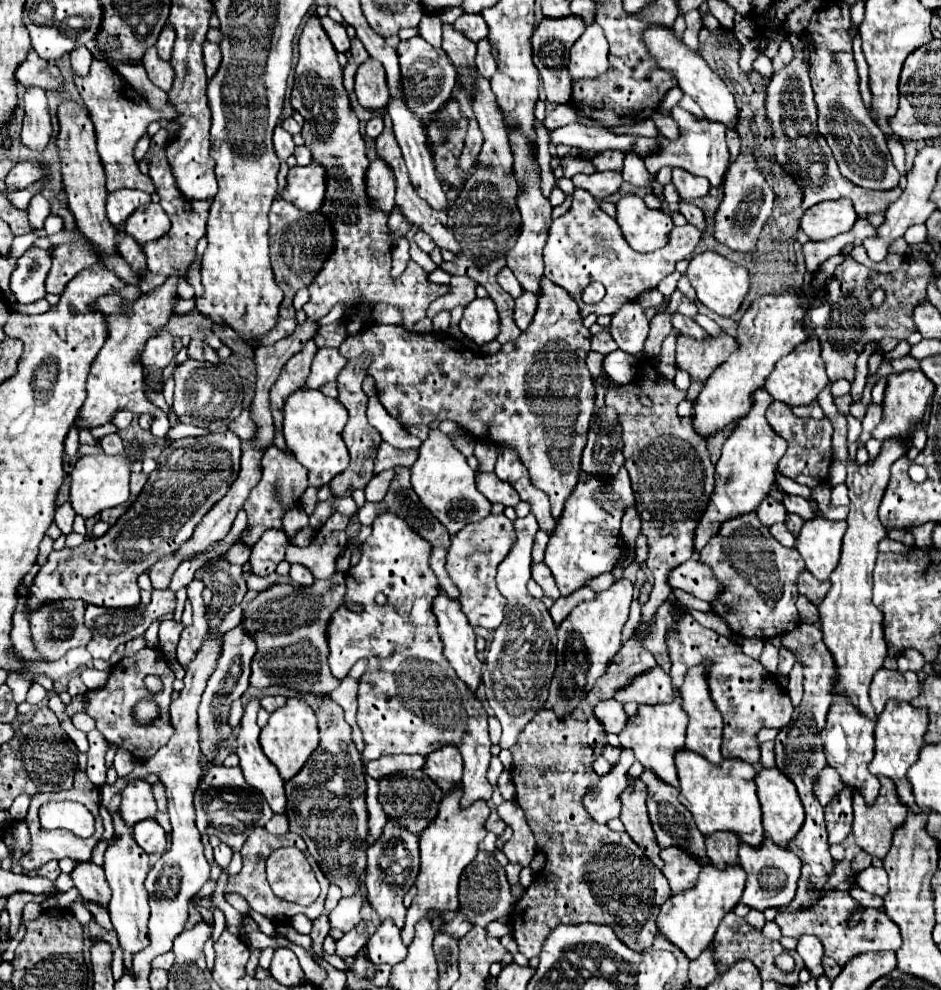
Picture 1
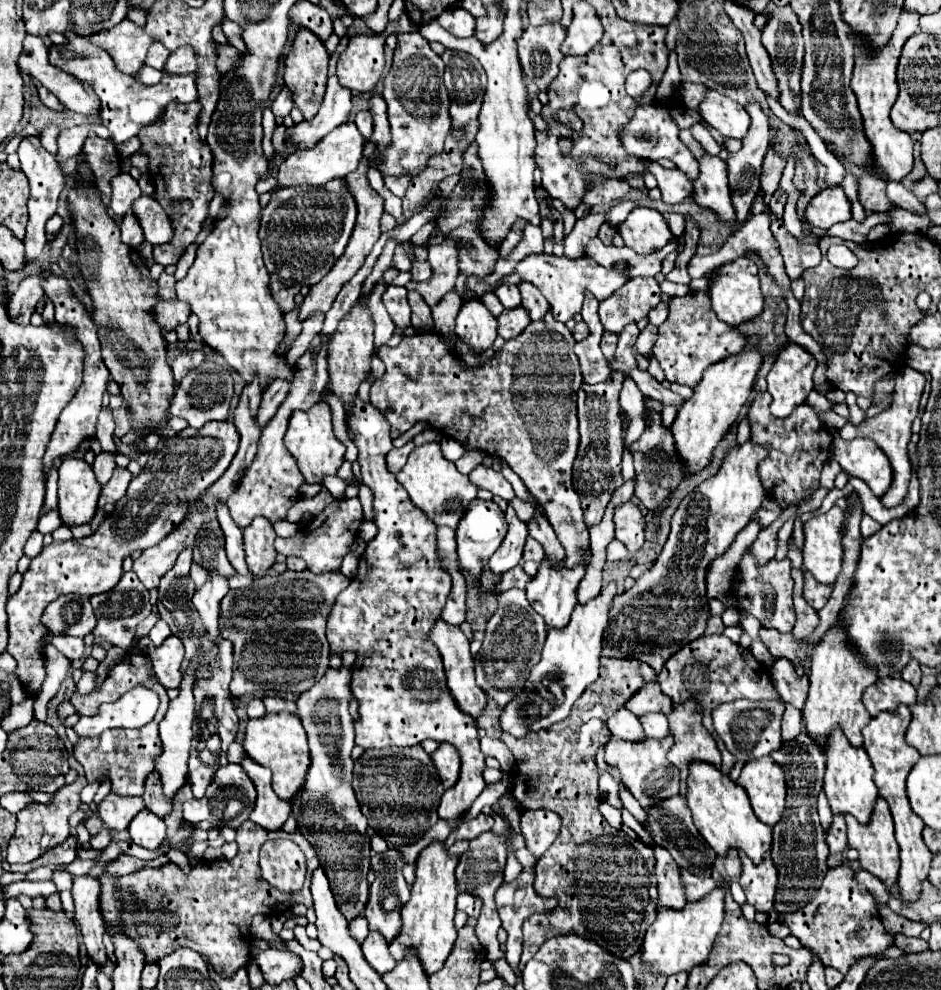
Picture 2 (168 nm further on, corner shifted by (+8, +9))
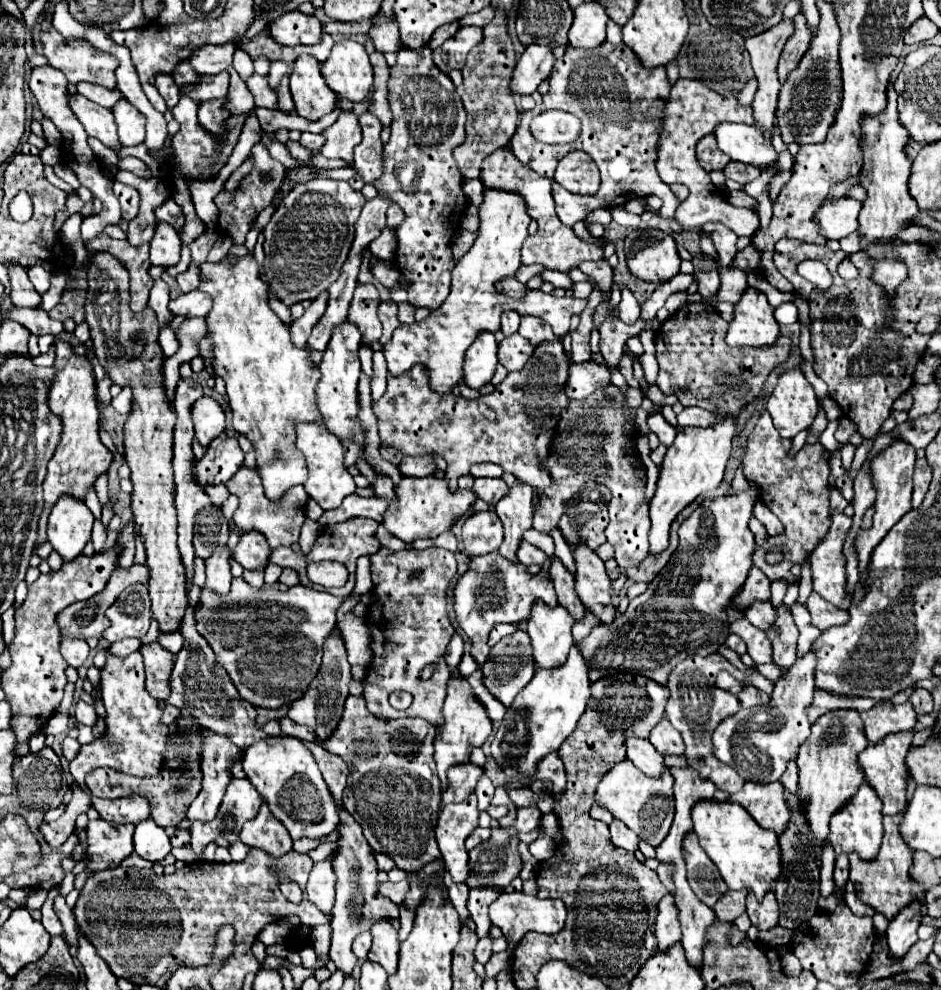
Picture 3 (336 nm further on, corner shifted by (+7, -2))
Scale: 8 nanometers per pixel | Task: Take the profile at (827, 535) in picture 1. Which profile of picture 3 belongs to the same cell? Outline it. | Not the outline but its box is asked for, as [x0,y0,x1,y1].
[811,513,851,609]

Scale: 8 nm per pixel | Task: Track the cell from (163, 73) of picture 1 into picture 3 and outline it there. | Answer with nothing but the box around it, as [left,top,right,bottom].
[191,41,239,75]

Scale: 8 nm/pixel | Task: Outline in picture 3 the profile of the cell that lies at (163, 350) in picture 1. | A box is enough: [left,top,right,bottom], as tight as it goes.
[169,289,211,317]

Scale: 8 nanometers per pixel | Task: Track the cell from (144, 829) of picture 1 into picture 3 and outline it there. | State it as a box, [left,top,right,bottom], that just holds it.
[133,819,171,863]

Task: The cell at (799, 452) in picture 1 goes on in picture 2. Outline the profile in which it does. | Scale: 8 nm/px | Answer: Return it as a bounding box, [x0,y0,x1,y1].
[748,392,832,508]

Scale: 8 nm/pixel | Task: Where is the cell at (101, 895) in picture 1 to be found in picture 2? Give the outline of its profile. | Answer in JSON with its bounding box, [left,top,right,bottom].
[72,876,106,964]

